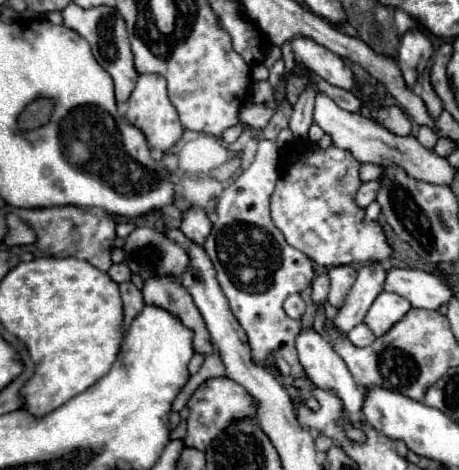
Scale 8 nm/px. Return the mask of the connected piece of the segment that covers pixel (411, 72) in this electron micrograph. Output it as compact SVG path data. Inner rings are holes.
M409 29L401 37L399 45L399 67L405 79L405 85L411 89L419 75L425 71L429 59L433 55L433 43L429 37L419 29Z

